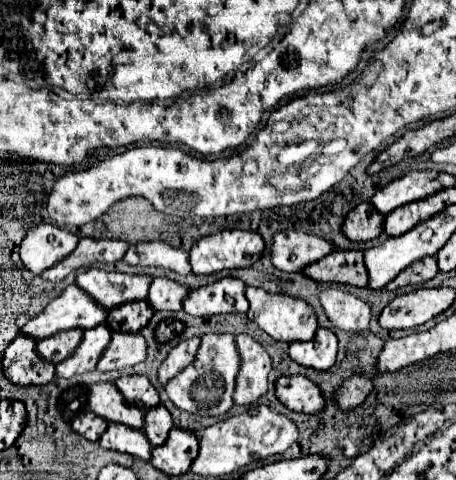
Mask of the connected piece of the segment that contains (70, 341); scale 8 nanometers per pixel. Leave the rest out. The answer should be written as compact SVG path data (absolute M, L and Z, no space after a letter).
M65 330L65 332L57 332L45 340L39 340L35 350L39 356L43 356L47 362L51 364L59 364L63 362L67 356L73 354L73 350L79 346L83 338L83 330Z

